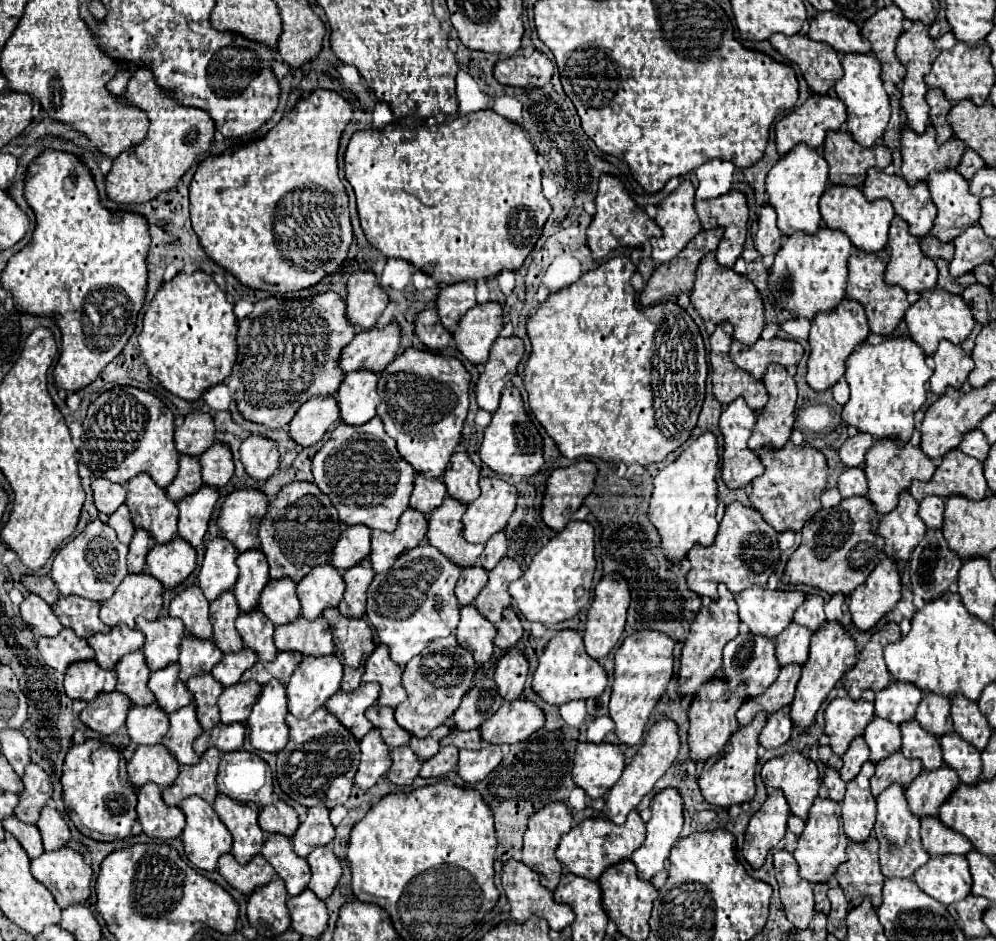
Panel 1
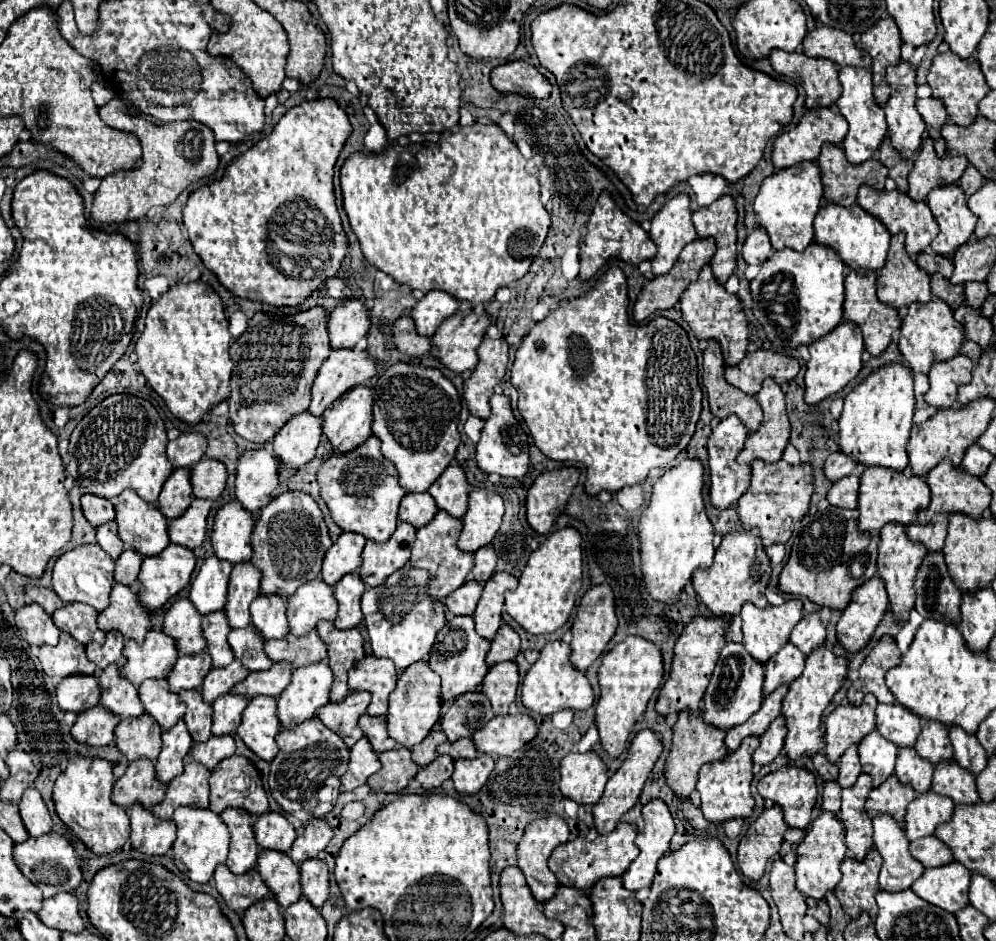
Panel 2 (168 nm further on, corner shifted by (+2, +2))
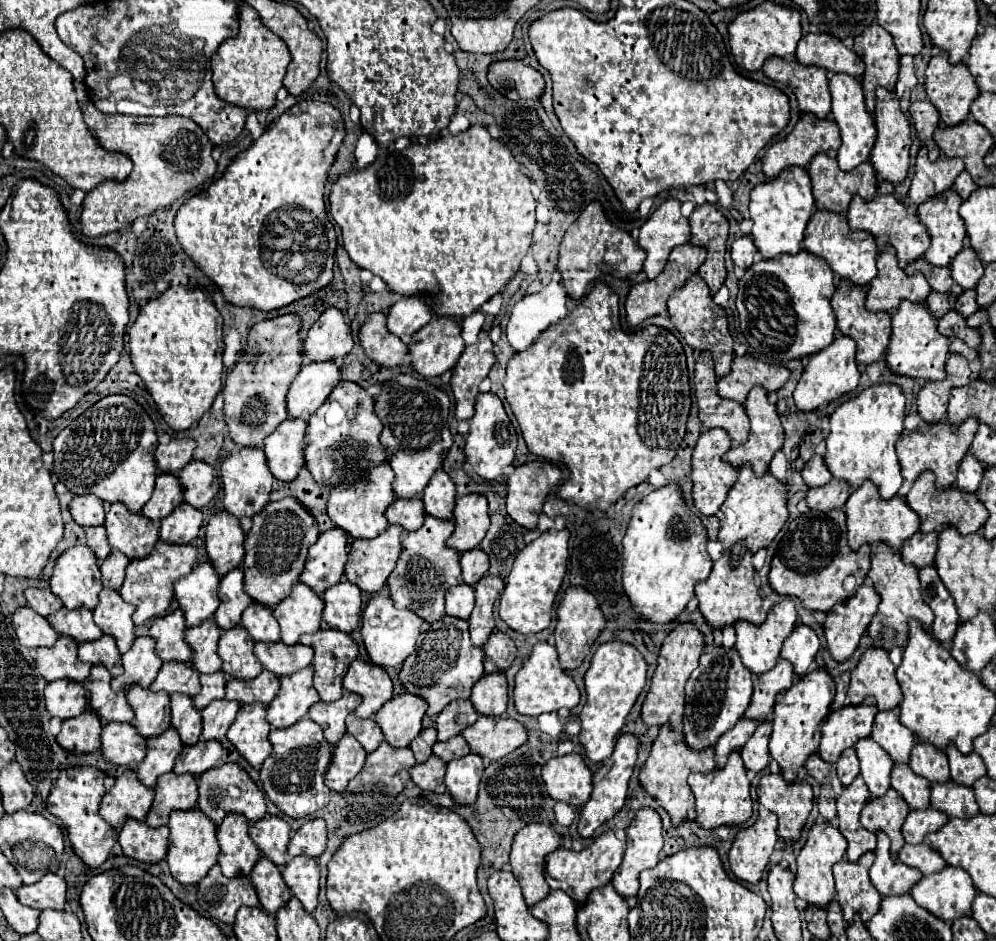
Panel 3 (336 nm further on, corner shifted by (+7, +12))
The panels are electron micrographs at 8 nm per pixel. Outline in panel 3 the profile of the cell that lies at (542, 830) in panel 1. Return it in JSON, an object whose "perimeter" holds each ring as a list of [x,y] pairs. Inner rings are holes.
{"perimeter":[[[529,824],[515,834],[513,848],[509,854],[509,864],[511,864],[511,872],[515,874],[515,878],[519,880],[521,888],[523,888],[523,896],[525,896],[525,902],[529,908],[533,904],[541,902],[551,890],[545,882],[545,856],[551,854],[553,850],[557,850],[559,846],[561,846],[561,838],[549,824]]]}

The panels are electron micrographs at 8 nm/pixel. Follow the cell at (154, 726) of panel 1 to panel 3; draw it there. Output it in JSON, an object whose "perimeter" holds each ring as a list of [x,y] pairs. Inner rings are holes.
{"perimeter":[[[109,722],[101,732],[101,754],[115,766],[135,768],[145,758],[147,746],[133,724]]]}

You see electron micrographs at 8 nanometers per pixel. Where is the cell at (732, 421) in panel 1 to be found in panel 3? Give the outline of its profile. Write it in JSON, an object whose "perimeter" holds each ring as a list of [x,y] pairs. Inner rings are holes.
{"perimeter":[[[715,428],[707,430],[701,434],[695,450],[693,450],[693,460],[691,460],[691,480],[693,480],[693,502],[697,510],[703,516],[715,516],[719,512],[719,506],[725,502],[727,492],[733,488],[733,482],[737,480],[737,470],[729,466],[727,462],[721,460],[721,456],[731,448],[731,438],[725,436],[725,430]]]}

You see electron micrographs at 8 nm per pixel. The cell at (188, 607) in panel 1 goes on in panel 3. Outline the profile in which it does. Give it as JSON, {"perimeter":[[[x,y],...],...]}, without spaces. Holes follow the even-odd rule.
{"perimeter":[[[175,610],[161,620],[153,620],[149,632],[149,638],[155,640],[157,656],[163,662],[189,662],[193,650],[185,642],[185,618],[181,610]]]}

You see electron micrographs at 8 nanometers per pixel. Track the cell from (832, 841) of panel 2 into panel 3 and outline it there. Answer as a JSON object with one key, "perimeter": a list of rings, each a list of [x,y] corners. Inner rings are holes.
{"perimeter":[[[817,822],[807,836],[807,842],[803,846],[803,850],[797,856],[797,874],[795,874],[795,894],[797,898],[805,900],[807,904],[819,906],[819,908],[827,908],[829,902],[835,900],[835,882],[833,882],[833,874],[831,868],[833,864],[837,864],[839,860],[843,860],[847,850],[847,842],[845,836],[829,822]]]}

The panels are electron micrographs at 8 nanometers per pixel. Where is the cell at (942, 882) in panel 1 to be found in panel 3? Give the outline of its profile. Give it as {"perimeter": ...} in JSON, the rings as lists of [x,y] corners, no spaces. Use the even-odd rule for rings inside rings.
{"perimeter":[[[945,866],[943,872],[929,874],[917,882],[911,896],[921,908],[929,910],[929,914],[937,914],[937,918],[951,924],[961,916],[971,916],[977,890],[965,870]]]}

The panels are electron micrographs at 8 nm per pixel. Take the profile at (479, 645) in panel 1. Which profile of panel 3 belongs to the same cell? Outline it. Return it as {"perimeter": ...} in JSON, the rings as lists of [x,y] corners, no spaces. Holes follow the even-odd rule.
{"perimeter":[[[443,616],[437,624],[431,624],[417,638],[413,654],[409,654],[409,658],[401,666],[399,682],[405,692],[425,698],[425,702],[429,704],[427,716],[435,716],[449,702],[469,698],[473,684],[481,676],[483,676],[483,650],[471,644],[467,622],[453,616]]]}

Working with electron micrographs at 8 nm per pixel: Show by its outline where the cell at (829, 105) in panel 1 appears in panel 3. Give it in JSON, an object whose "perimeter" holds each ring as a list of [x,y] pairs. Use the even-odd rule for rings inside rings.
{"perimeter":[[[803,114],[799,118],[799,122],[795,124],[795,128],[791,130],[789,136],[785,136],[783,140],[775,142],[765,158],[763,158],[763,174],[773,180],[777,178],[777,174],[781,174],[781,170],[789,168],[789,166],[799,166],[799,168],[807,168],[807,164],[811,162],[811,158],[815,154],[829,154],[829,156],[835,156],[835,152],[839,150],[841,146],[841,138],[839,138],[839,130],[837,130],[837,124],[835,122],[829,122],[829,120],[817,120],[813,114]]]}

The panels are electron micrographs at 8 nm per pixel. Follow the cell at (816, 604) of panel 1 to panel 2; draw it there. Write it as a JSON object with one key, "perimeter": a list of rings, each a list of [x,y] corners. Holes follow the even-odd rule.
{"perimeter":[[[820,610],[806,614],[790,634],[790,642],[796,644],[804,654],[810,654],[818,644],[826,640],[826,626],[820,618]]]}

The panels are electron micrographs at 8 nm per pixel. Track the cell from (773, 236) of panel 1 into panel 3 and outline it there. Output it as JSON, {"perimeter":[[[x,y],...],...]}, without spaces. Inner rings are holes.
{"perimeter":[[[741,236],[731,244],[731,260],[737,268],[747,270],[755,262],[755,244],[749,236]]]}

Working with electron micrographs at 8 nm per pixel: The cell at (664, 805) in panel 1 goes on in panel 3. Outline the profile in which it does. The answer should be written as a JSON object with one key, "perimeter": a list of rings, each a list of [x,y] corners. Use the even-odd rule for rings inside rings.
{"perimeter":[[[643,808],[635,814],[631,826],[627,828],[627,848],[619,870],[613,874],[613,888],[623,896],[637,896],[639,874],[645,868],[653,868],[659,862],[659,852],[663,848],[661,818],[655,810]]]}

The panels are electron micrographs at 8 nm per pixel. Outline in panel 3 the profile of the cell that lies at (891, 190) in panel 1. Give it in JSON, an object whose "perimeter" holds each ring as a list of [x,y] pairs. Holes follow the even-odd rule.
{"perimeter":[[[893,194],[877,196],[877,198],[871,200],[871,202],[865,202],[865,200],[861,200],[859,196],[855,196],[855,198],[851,200],[849,212],[847,212],[847,220],[849,220],[851,230],[863,230],[863,232],[873,234],[879,252],[883,252],[885,246],[891,244],[891,246],[897,250],[897,260],[899,260],[899,264],[901,264],[903,268],[905,268],[909,262],[915,262],[917,258],[921,258],[921,256],[927,252],[929,242],[931,242],[931,240],[929,240],[929,234],[927,234],[927,230],[925,230],[925,226],[919,222],[919,218],[917,218],[915,214],[909,214],[909,212],[905,210],[905,206],[893,198]]]}

